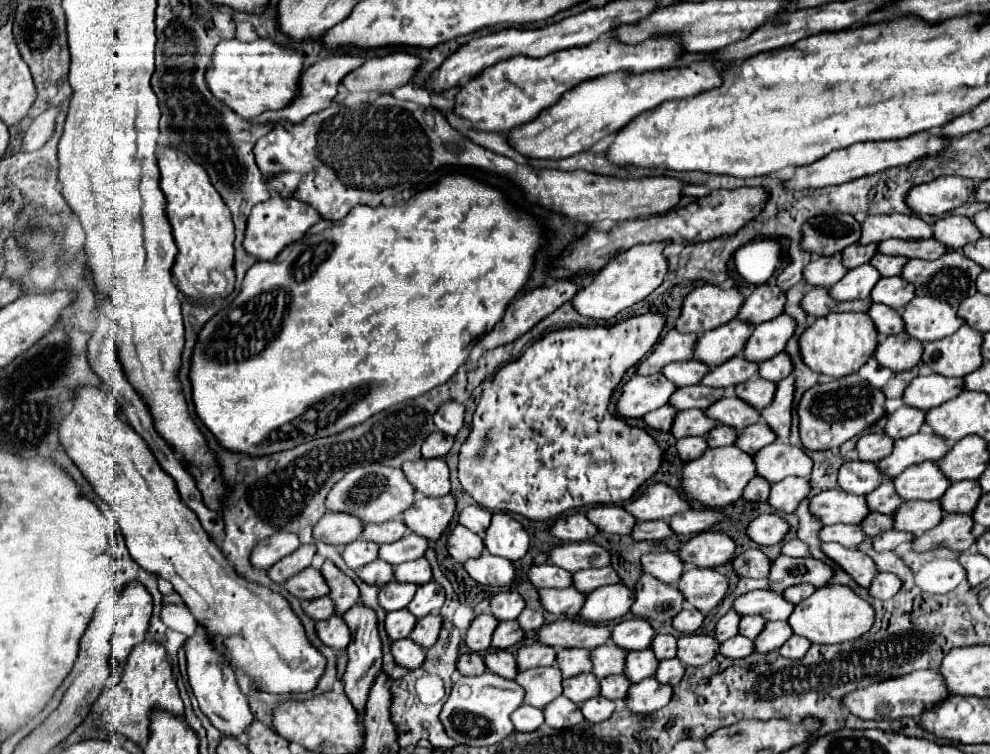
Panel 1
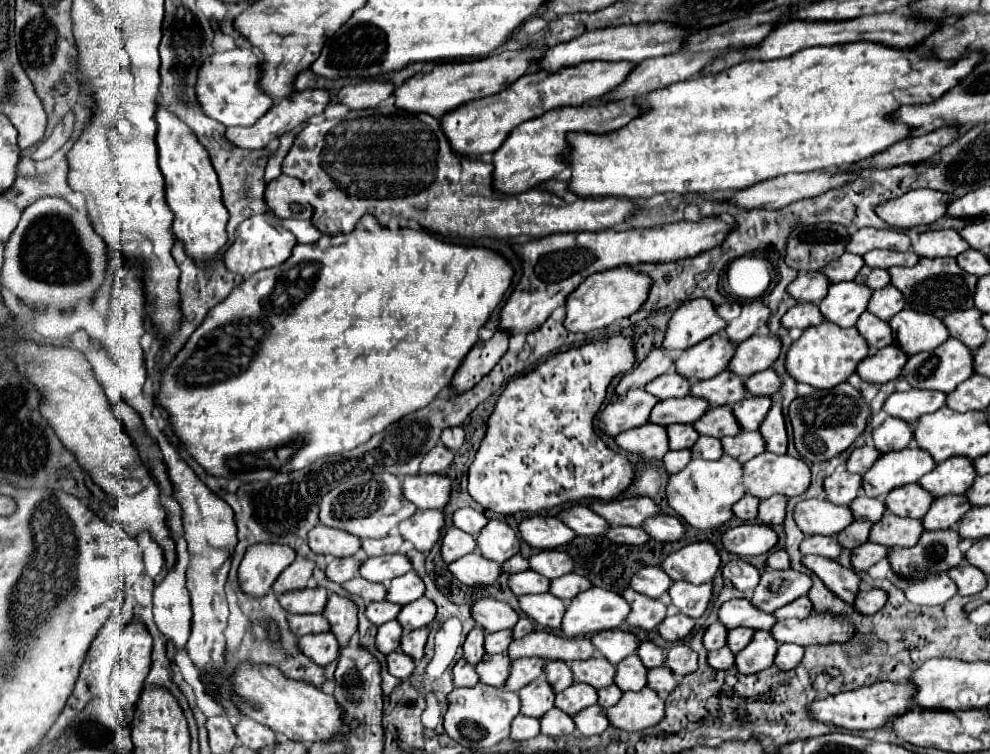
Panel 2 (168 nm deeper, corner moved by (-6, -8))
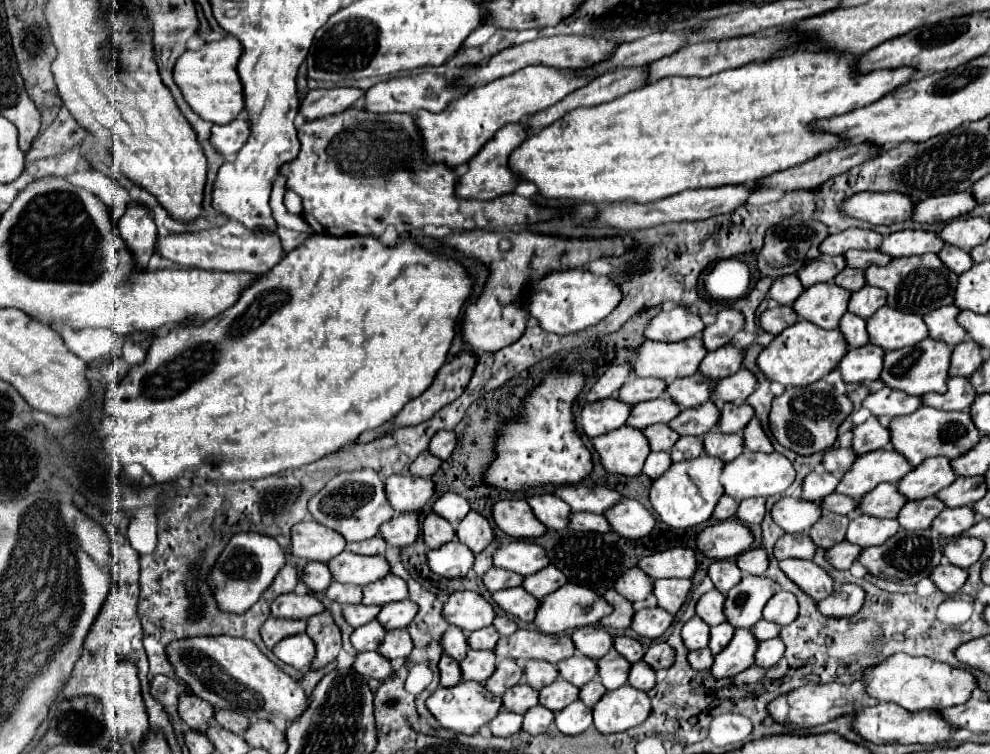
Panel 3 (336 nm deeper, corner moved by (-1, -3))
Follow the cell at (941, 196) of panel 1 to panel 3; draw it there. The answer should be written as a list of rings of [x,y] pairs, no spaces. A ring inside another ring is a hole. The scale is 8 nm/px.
[[[856,193],[840,203],[840,213],[870,225],[892,225],[910,219],[912,201],[906,195]]]

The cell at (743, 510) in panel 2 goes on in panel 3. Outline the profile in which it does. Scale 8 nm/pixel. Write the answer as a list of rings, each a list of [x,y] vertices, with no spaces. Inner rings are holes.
[[[722,495],[720,501],[716,503],[712,517],[718,519],[718,521],[726,521],[726,519],[732,519],[734,515],[736,515],[736,501],[728,499],[728,495]]]

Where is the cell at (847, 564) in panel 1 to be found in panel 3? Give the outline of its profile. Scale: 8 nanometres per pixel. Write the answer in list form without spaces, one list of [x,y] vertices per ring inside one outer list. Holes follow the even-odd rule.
[[[784,559],[778,563],[778,567],[794,585],[798,585],[814,601],[820,601],[832,593],[834,587],[832,577],[824,569],[820,569],[814,561]]]

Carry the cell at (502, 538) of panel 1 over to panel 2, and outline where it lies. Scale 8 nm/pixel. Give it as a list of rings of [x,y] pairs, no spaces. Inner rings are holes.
[[[489,520],[481,536],[477,536],[477,546],[485,558],[499,564],[519,554],[521,550],[521,542],[515,530],[505,520]]]

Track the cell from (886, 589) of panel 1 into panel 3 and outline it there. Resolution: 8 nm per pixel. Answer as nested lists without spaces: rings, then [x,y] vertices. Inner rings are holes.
[[[836,585],[832,595],[818,601],[816,607],[826,617],[850,617],[864,605],[864,591],[858,585]]]

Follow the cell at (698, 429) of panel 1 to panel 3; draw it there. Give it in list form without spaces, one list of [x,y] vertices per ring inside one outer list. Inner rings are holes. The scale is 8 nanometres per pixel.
[[[656,423],[644,429],[644,437],[648,439],[650,451],[670,451],[672,443],[676,443],[680,435],[676,435],[676,431],[672,431],[666,423]]]

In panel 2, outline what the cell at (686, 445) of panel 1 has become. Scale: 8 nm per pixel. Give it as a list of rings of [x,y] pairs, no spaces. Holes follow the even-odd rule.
[[[671,450],[663,456],[663,466],[671,474],[681,472],[689,462],[691,462],[691,450],[677,450],[677,452]]]

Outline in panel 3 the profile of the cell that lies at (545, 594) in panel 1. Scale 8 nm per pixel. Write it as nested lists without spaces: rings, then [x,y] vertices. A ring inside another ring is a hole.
[[[512,587],[512,589],[502,589],[492,593],[492,601],[500,605],[506,613],[530,623],[532,615],[536,615],[536,599],[526,595],[522,587]]]

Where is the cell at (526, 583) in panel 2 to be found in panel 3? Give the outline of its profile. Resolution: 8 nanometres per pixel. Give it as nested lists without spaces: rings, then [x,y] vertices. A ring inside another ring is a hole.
[[[488,569],[484,575],[482,575],[482,581],[484,581],[484,587],[492,593],[492,591],[500,591],[500,589],[506,589],[506,587],[518,587],[522,583],[522,575],[516,575],[512,571],[504,571],[504,569]]]

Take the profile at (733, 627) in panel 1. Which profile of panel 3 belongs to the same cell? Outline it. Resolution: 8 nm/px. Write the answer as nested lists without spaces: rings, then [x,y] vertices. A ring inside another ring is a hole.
[[[692,617],[690,621],[684,623],[684,627],[680,631],[680,637],[682,637],[682,643],[690,651],[704,649],[704,647],[708,647],[708,631],[710,631],[710,627],[702,619]]]

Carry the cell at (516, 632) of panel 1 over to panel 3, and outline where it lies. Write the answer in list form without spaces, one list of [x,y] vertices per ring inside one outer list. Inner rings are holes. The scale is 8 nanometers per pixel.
[[[490,625],[490,627],[484,627],[484,629],[478,629],[478,631],[472,631],[468,633],[468,647],[470,649],[490,649],[496,645],[500,635],[496,635],[496,629]]]

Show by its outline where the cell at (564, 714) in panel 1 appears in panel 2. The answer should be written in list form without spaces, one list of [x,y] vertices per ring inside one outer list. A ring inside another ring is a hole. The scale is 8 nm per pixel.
[[[559,708],[549,710],[543,718],[541,718],[541,734],[545,736],[571,736],[575,732],[575,722],[569,714],[565,714]]]

